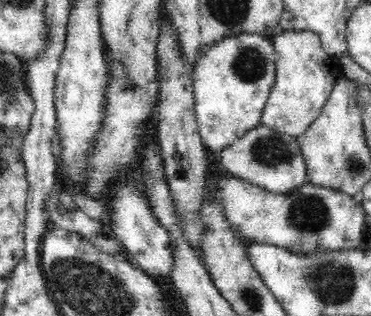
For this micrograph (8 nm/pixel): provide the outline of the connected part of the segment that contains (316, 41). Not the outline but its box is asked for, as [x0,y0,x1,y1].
[259,30,345,137]

